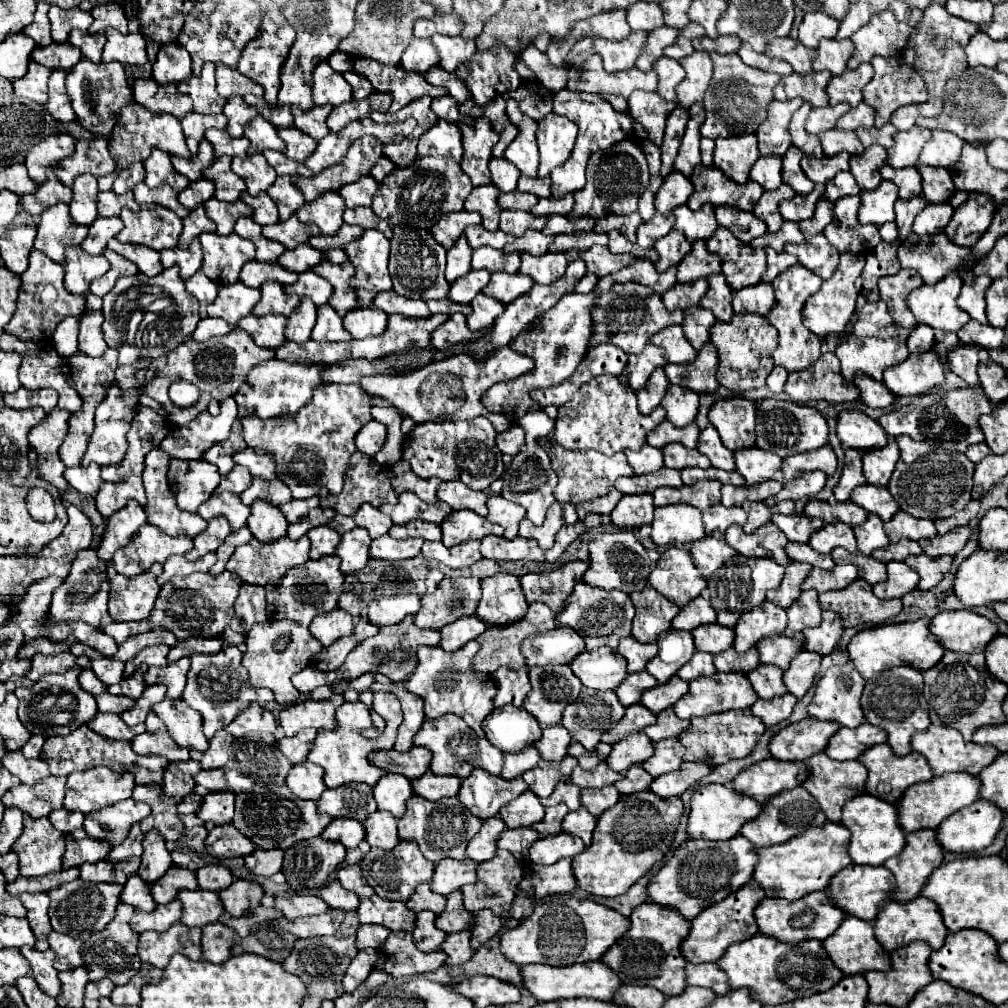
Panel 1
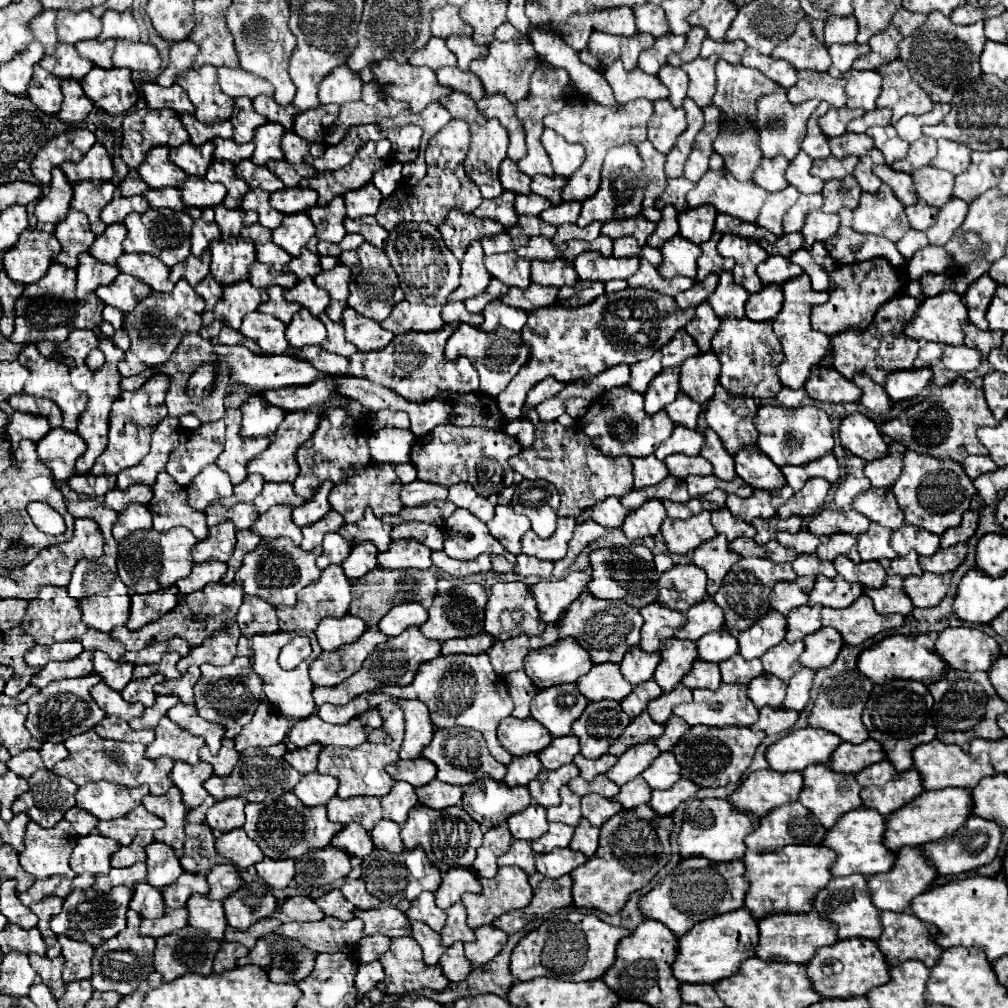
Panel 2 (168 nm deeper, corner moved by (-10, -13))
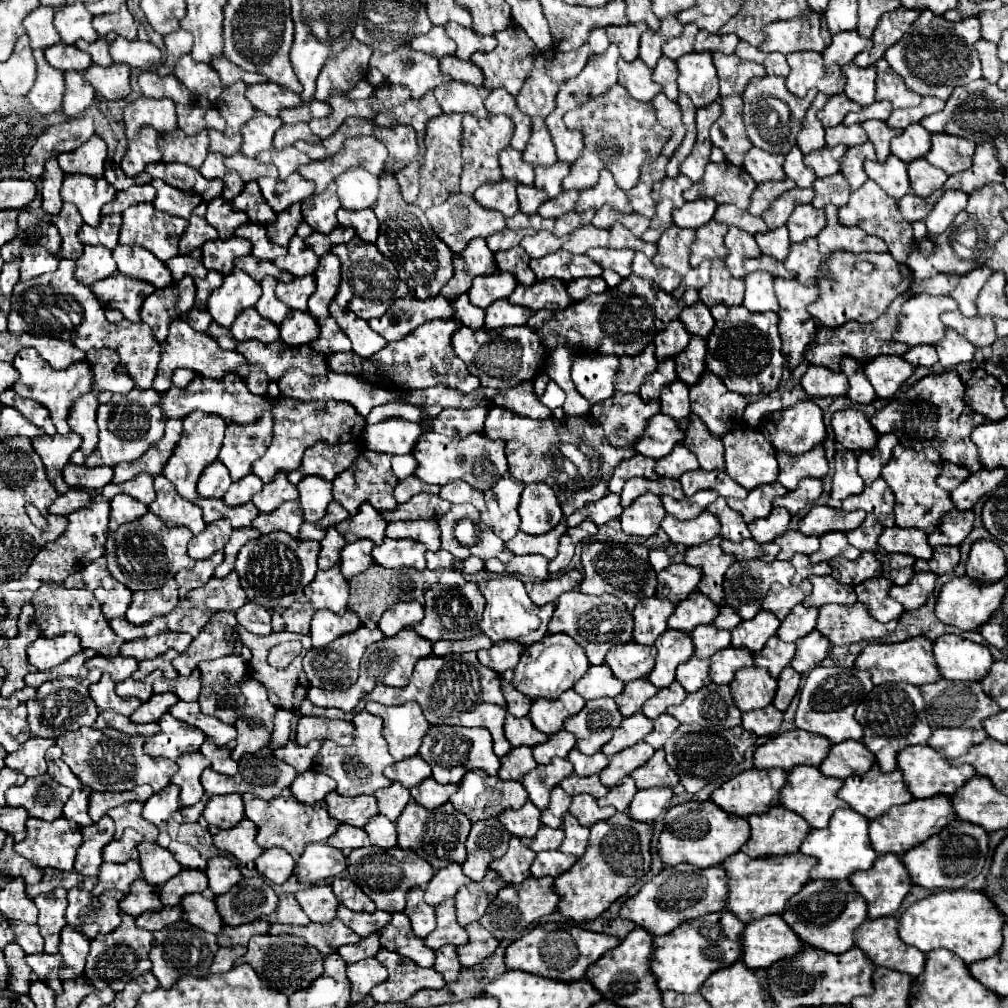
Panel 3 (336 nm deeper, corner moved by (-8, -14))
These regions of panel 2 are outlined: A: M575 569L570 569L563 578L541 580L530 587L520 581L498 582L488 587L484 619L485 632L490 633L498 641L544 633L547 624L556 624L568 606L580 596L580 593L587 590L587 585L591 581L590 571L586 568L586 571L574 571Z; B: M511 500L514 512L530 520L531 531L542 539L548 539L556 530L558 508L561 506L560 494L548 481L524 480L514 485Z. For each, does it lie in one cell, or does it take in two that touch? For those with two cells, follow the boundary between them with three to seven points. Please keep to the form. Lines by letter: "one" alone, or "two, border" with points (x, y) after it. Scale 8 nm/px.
A: two, border (530, 587), (530, 594), (536, 603), (540, 617), (546, 624)
B: one

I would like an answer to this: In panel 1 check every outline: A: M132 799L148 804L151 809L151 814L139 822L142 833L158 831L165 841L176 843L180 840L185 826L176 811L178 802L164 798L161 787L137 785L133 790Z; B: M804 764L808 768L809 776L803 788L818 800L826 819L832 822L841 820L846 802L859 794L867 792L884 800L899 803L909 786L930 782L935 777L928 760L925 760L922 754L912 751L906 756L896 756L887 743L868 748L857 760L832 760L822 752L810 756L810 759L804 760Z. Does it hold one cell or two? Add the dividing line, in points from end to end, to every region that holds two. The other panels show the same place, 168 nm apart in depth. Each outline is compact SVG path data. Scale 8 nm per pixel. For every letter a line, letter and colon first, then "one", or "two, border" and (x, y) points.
A: one
B: two, border (857, 760), (867, 771), (865, 779), (866, 791)

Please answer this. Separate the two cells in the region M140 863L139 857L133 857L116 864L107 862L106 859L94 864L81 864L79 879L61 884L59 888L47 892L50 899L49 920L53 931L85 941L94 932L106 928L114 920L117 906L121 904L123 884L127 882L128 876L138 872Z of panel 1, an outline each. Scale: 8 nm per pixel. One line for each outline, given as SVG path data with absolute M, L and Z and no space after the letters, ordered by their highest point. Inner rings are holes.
M133 857L133 859L125 860L121 863L107 862L106 859L94 864L81 864L79 867L79 879L86 883L115 883L121 884L127 882L128 876L132 876L138 872L141 859Z
M74 879L59 888L47 892L50 899L49 920L53 931L88 940L94 932L100 931L116 916L117 906L121 904L120 893L123 885L115 883L86 883L82 879Z

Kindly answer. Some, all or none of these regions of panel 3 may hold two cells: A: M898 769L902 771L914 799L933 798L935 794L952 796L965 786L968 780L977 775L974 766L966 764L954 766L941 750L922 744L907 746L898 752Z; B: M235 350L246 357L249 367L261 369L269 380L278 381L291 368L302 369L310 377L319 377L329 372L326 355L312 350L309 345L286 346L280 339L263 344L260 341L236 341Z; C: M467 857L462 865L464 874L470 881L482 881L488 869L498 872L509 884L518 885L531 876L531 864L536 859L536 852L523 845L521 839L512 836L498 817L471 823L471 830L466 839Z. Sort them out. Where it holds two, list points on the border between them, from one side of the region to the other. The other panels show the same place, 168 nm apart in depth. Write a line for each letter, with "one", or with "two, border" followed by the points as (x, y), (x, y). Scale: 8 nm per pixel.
A: one
B: one
C: two, border (512, 836), (507, 849), (488, 865), (489, 868)

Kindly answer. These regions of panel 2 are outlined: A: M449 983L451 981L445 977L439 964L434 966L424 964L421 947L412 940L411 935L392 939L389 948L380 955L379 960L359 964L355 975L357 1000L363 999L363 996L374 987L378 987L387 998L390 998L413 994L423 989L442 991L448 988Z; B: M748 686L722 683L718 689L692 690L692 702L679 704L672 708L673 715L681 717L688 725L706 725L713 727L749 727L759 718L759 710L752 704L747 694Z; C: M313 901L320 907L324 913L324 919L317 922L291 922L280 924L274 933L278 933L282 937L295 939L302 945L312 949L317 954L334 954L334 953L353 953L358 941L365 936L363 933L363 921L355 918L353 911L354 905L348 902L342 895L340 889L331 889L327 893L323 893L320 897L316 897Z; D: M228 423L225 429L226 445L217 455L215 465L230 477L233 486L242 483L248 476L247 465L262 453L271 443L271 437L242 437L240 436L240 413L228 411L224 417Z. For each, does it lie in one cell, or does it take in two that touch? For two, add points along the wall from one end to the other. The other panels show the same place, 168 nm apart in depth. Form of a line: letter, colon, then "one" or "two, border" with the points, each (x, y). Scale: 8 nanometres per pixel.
A: two, border (379, 960), (383, 970), (383, 978), (377, 986)
B: one
C: two, border (325, 916), (333, 916), (339, 920), (354, 918)
D: one

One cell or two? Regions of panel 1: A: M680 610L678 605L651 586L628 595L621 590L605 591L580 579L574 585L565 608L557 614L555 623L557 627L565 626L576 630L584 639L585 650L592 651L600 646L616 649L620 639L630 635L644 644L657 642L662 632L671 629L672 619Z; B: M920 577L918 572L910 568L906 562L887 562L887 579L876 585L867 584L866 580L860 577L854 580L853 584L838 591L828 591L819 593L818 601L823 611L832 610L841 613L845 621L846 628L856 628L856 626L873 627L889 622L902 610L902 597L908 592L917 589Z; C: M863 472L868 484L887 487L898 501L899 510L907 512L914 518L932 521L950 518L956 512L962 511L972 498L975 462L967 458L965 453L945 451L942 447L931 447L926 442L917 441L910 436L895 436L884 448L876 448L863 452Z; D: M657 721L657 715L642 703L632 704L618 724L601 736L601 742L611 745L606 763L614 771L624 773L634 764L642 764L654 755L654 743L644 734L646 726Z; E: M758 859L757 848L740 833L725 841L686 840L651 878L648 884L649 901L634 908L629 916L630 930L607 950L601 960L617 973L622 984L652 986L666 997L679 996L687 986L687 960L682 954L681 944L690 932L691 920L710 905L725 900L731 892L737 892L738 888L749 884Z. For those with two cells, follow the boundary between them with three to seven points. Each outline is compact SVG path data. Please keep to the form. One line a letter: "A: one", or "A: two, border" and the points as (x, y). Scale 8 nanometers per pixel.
A: two, border (629, 594), (634, 609), (631, 625), (632, 634)
B: two, border (873, 585), (873, 592), (882, 599), (891, 597), (901, 598)
C: two, border (893, 438), (898, 448), (899, 457), (887, 486)
D: two, border (642, 732), (634, 732), (611, 745)
E: two, border (649, 901), (675, 907), (690, 921)

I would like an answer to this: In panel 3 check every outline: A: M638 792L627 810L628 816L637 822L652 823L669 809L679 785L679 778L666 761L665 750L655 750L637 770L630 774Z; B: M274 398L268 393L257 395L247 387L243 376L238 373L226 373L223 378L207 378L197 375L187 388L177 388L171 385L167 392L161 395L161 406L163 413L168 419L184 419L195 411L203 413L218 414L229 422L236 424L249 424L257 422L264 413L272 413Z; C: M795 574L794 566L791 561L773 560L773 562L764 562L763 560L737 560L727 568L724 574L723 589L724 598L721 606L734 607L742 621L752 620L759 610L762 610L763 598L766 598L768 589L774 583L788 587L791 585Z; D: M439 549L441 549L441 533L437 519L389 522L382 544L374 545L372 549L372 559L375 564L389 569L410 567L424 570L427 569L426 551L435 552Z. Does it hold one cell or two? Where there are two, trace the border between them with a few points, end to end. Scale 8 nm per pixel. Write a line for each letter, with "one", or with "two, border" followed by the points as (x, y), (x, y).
A: two, border (677, 788), (668, 785), (656, 785), (639, 789)
B: one
C: one
D: two, border (386, 537), (411, 538), (419, 541), (427, 550)

